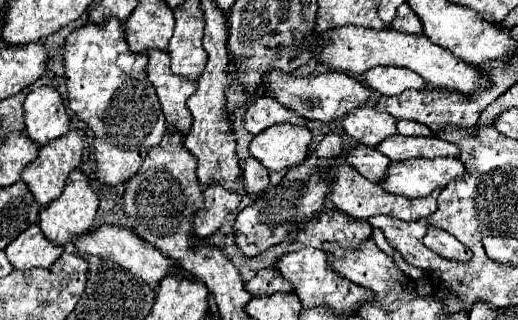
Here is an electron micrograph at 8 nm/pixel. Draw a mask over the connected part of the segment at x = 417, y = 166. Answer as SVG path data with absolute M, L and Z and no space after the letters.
M455 157L391 161L381 187L393 195L427 197L435 189L443 189L451 179L461 177L461 173L463 163Z

